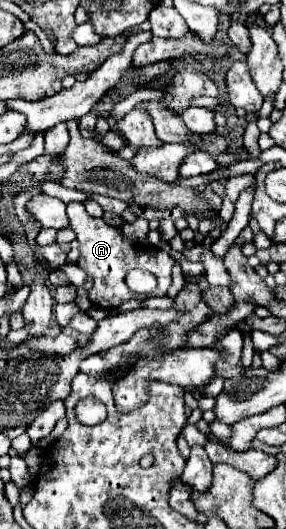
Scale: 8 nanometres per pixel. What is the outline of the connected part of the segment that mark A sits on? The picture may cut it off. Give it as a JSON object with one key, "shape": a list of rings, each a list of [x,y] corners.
{"shape":[[[69,202],[69,220],[71,220],[71,230],[77,234],[79,246],[81,246],[81,258],[77,262],[77,266],[81,270],[87,272],[87,276],[93,276],[93,286],[89,290],[89,300],[91,304],[99,306],[99,308],[117,308],[123,302],[129,302],[133,298],[137,298],[135,292],[131,292],[127,288],[127,284],[123,282],[127,272],[133,268],[143,268],[147,272],[151,272],[153,276],[157,276],[159,286],[153,290],[151,296],[167,296],[167,290],[171,286],[171,268],[173,268],[173,258],[161,250],[161,248],[143,248],[143,246],[135,246],[133,242],[125,240],[125,236],[121,234],[119,228],[109,226],[103,218],[91,218],[85,212],[85,206],[81,202]]]}

